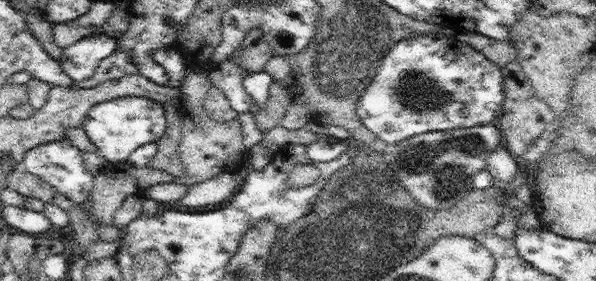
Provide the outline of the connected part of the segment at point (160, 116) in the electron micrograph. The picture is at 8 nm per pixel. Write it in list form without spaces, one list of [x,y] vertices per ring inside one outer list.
[[[126,96],[102,101],[87,113],[81,127],[97,148],[96,153],[111,165],[127,162],[136,148],[157,142],[166,131],[165,107],[147,97]]]

